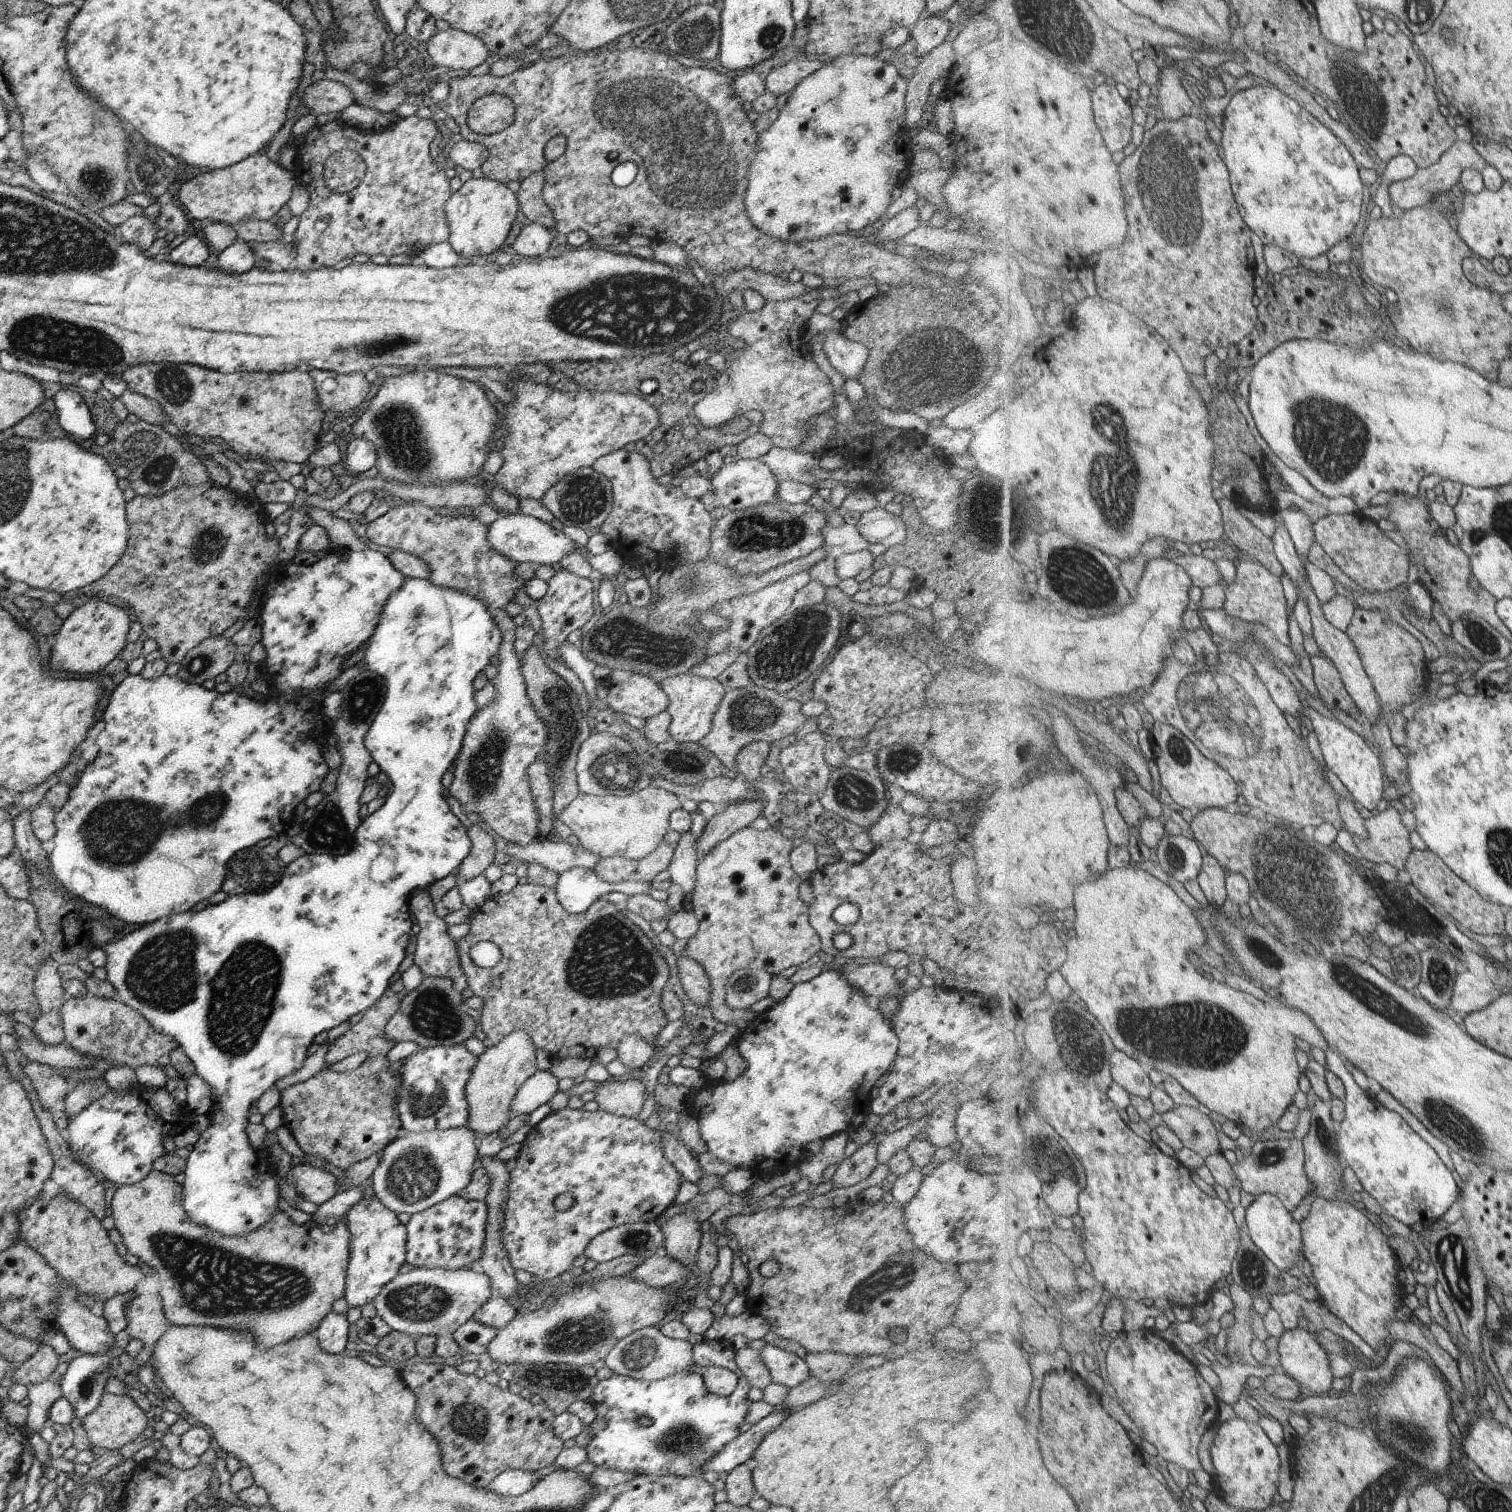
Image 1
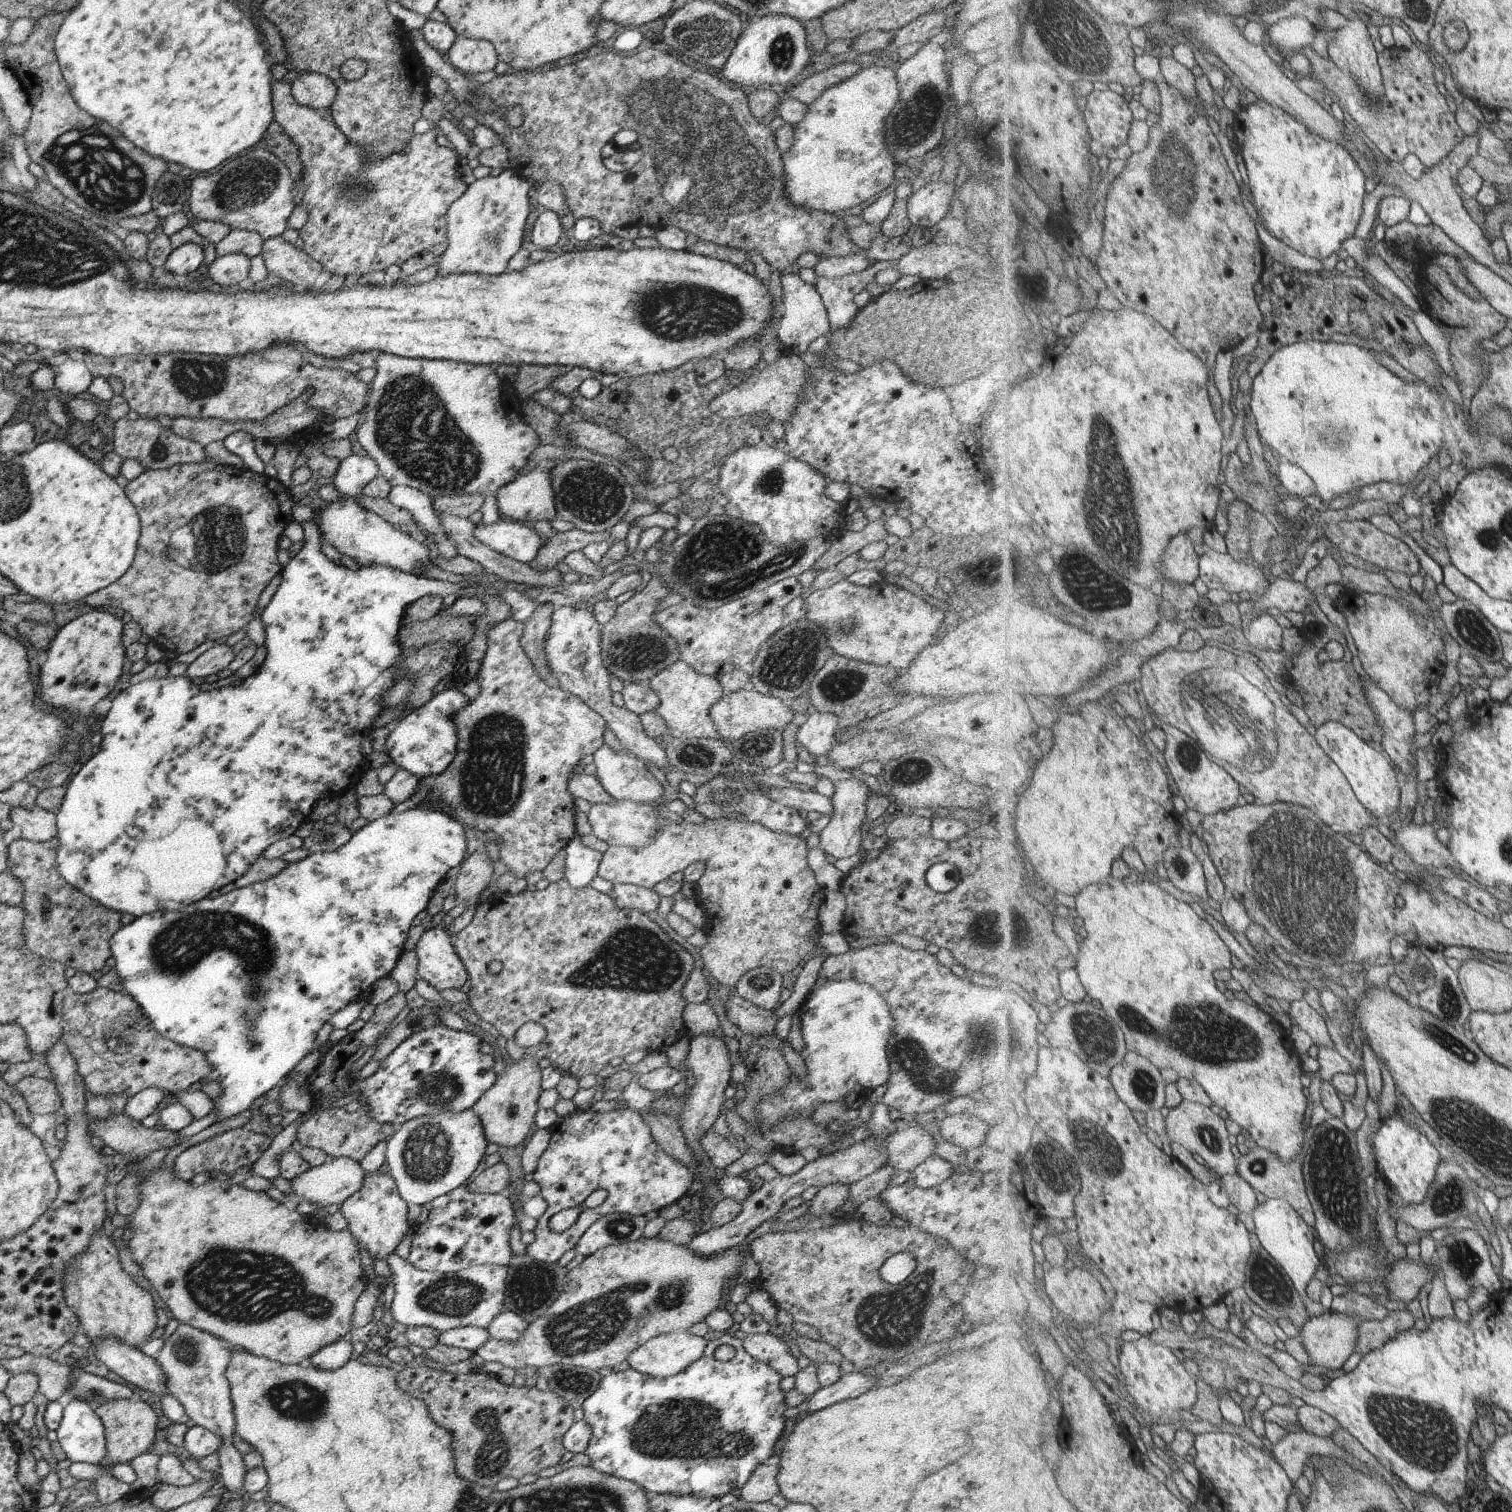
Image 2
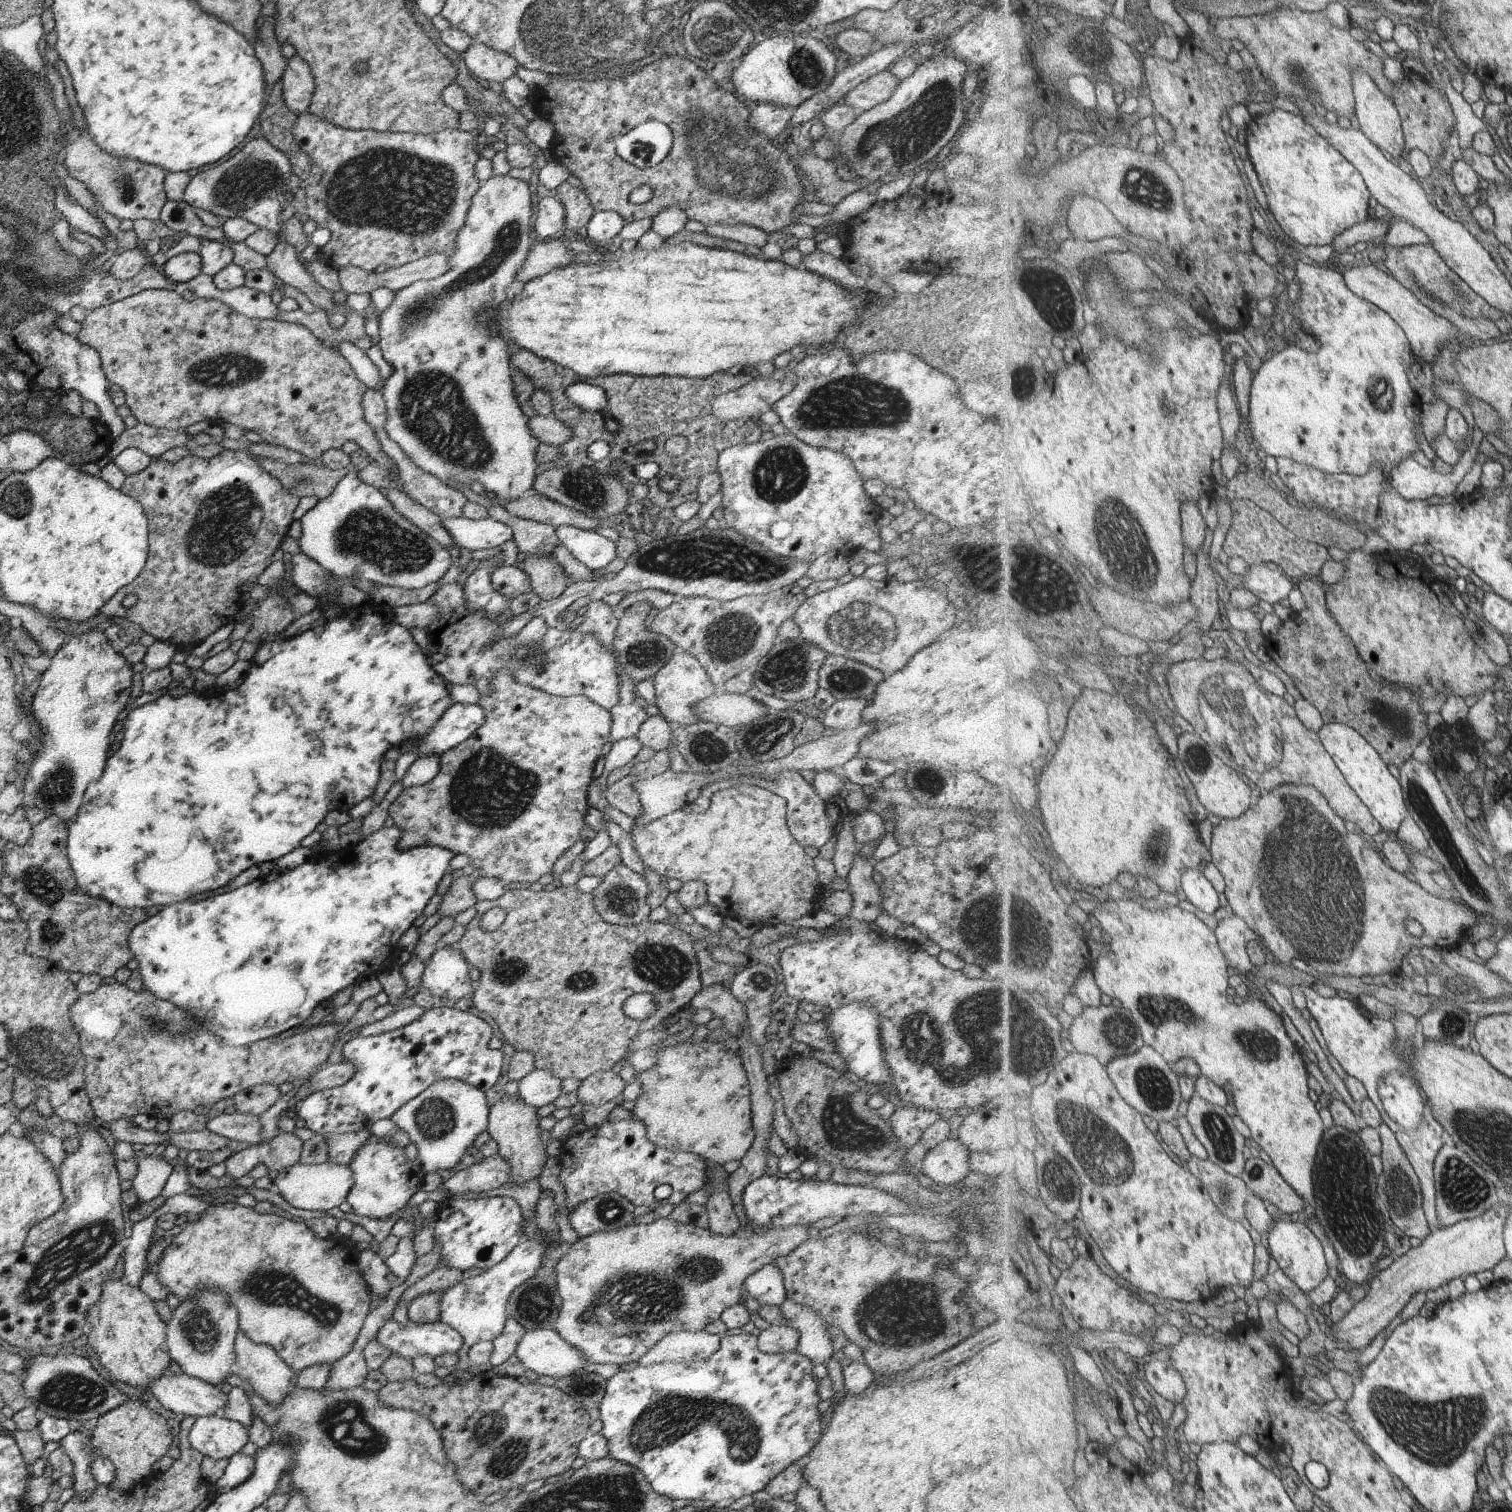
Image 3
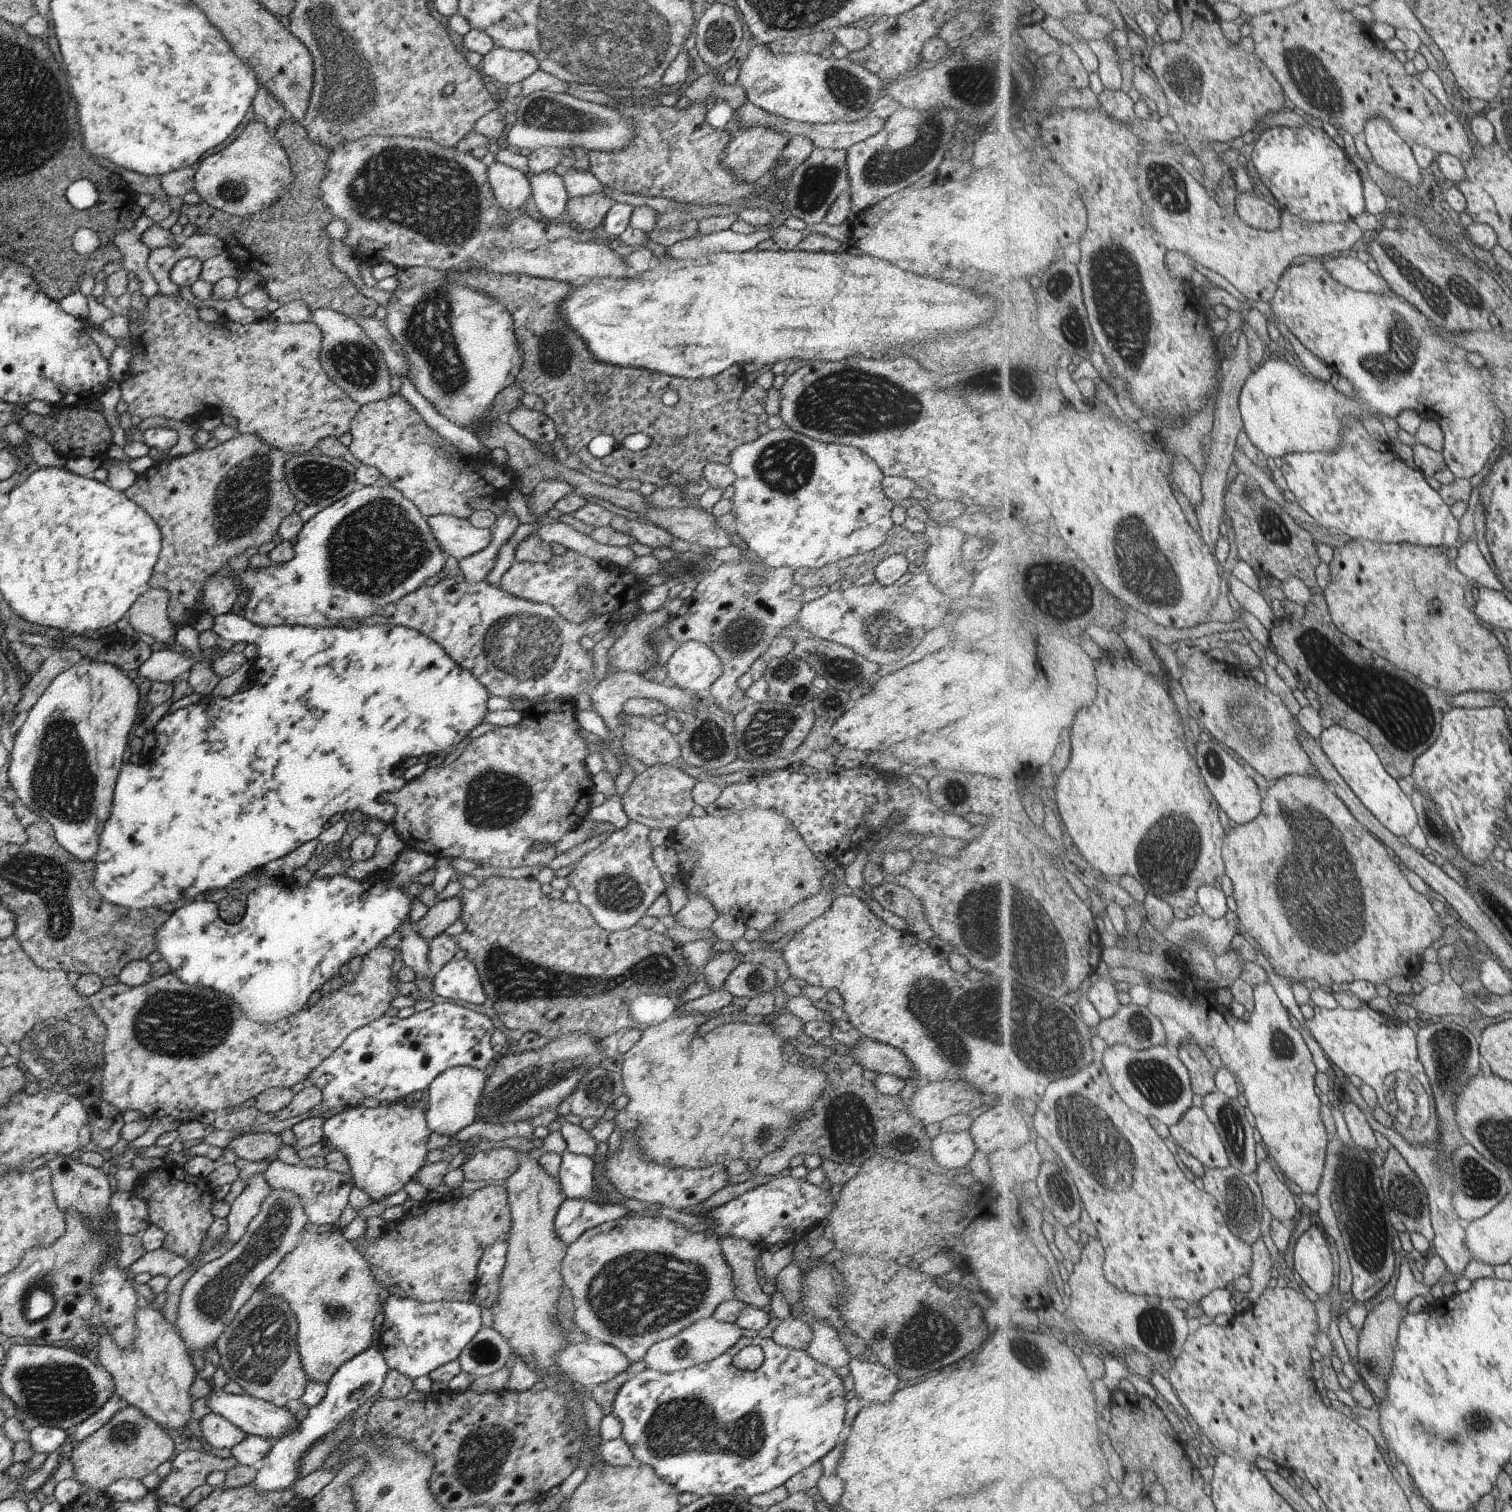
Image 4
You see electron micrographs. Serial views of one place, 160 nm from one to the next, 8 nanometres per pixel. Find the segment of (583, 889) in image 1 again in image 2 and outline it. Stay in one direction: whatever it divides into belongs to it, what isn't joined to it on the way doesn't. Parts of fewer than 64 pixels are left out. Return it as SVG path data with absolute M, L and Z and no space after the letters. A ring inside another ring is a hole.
M576 834L563 848L564 858L564 877L574 888L583 888L596 876L596 872L602 854L596 850L582 846Z

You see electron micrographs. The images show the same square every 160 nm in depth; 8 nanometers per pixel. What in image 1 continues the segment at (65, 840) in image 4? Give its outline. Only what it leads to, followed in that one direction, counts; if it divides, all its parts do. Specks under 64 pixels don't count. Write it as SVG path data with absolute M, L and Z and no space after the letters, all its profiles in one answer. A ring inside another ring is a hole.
M107 601L87 602L74 610L62 621L50 648L48 665L57 672L93 674L105 668L115 656L121 656L125 637L129 630L129 618L123 608Z

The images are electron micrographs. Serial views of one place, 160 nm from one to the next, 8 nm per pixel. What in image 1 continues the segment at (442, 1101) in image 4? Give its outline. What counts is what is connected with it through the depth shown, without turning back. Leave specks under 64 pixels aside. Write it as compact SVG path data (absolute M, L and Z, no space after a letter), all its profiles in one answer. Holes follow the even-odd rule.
M466 1126L428 1131L400 1128L398 1135L398 1139L380 1150L379 1162L371 1174L373 1196L383 1207L395 1214L416 1213L457 1195L470 1182L479 1160L471 1129Z

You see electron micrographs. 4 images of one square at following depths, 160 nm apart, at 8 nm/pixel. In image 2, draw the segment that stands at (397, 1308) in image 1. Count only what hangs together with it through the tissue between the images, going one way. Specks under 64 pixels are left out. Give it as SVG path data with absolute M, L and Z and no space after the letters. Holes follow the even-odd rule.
M394 1252L384 1258L395 1276L395 1290L391 1301L391 1318L405 1326L430 1326L439 1332L457 1327L479 1327L485 1329L503 1309L504 1286L508 1264L482 1264L454 1273L441 1274L420 1271L407 1259Z

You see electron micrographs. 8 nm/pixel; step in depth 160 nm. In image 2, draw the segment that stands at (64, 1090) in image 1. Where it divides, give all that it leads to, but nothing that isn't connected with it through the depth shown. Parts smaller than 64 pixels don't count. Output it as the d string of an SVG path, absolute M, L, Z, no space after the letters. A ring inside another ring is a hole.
M35 1077L20 1078L13 1086L24 1098L28 1111L38 1118L60 1107L60 1099L51 1080Z

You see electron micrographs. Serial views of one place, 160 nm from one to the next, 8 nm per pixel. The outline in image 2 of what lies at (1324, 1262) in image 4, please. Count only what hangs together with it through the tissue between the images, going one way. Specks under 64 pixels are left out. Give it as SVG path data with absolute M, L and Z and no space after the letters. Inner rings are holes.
M1269 1199L1265 1204L1257 1204L1252 1213L1253 1223L1255 1224L1255 1233L1259 1238L1263 1248L1271 1254L1273 1258L1287 1271L1294 1285L1304 1297L1311 1316L1323 1314L1323 1306L1317 1301L1312 1301L1306 1293L1308 1284L1315 1278L1317 1268L1321 1264L1321 1258L1315 1252L1315 1234L1309 1228L1305 1219L1289 1204L1285 1199Z

